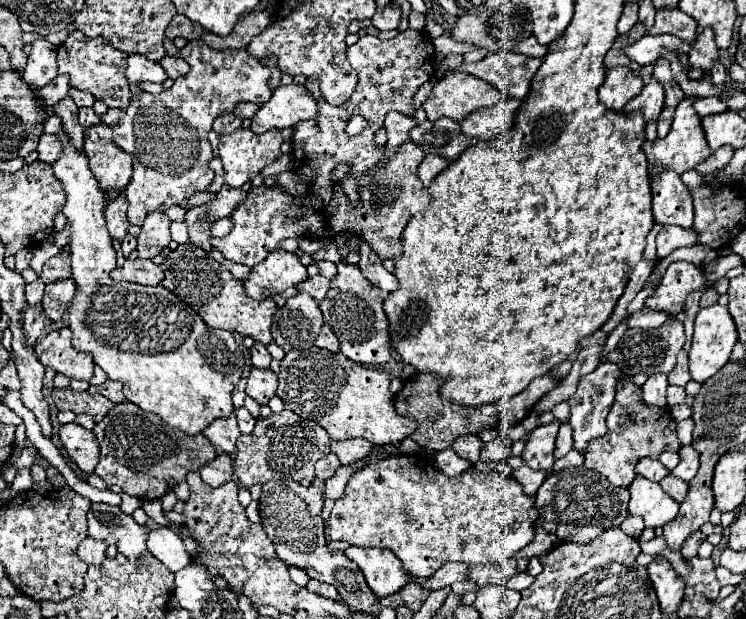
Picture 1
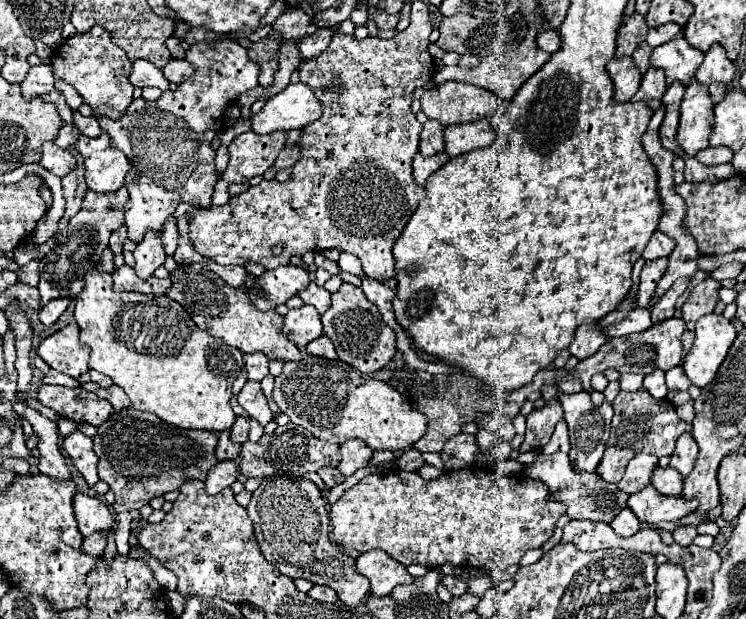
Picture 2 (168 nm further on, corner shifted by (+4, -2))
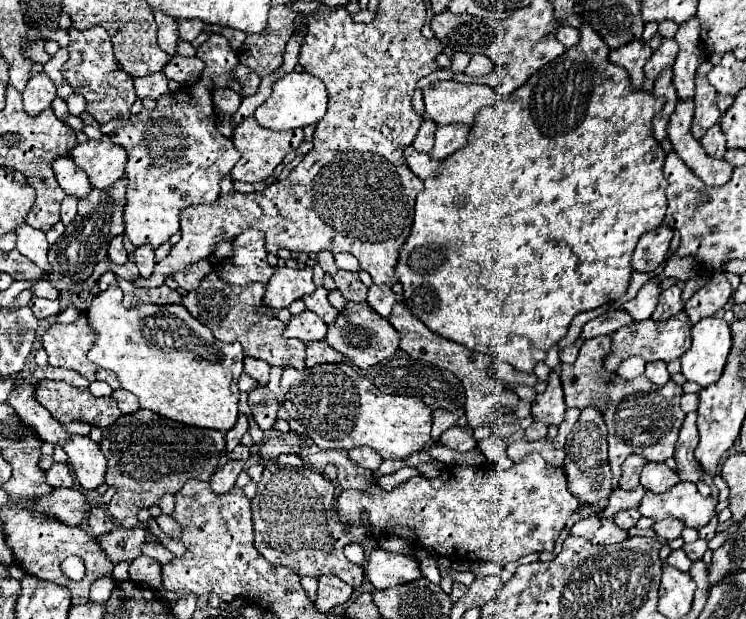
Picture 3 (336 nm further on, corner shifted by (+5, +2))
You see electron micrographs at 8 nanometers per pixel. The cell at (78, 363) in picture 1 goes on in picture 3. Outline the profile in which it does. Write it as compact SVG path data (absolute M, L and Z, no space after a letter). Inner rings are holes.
M80 314L74 324L52 324L44 334L44 350L50 358L48 362L52 366L72 368L90 382L96 380L98 370L98 366L86 358L94 342L96 332L92 330L86 314Z

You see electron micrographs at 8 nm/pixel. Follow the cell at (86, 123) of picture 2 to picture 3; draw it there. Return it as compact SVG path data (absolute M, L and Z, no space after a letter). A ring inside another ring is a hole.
M84 112L82 116L80 116L82 120L84 120L84 134L88 136L88 138L92 138L92 140L100 140L102 138L102 132L100 132L100 124L88 114L88 112Z

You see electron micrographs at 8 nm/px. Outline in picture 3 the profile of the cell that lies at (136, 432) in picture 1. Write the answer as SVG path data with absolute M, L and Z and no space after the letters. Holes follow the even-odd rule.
M150 410L122 416L104 430L100 450L108 458L106 484L116 488L116 494L108 502L108 514L124 528L136 528L140 524L140 508L156 506L164 494L176 494L192 478L210 480L214 474L218 456L224 450L224 434L218 430L196 430L200 438L188 444L188 430L192 428Z

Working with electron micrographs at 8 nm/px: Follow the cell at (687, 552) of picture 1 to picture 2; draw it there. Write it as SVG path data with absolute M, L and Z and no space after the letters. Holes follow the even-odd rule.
M681 526L681 528L673 530L673 538L675 538L675 542L677 542L679 546L683 546L683 548L691 546L695 536L697 536L697 530L695 530L695 526Z

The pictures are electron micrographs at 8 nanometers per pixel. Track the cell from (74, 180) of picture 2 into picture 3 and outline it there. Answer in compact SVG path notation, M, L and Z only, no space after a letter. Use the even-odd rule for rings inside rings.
M66 196L64 202L62 202L62 212L60 212L60 220L64 226L68 226L74 216L76 216L76 206L78 206L78 200L74 196Z

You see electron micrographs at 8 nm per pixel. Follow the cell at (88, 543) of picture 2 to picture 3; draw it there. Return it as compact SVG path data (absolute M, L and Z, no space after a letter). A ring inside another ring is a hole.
M92 508L88 512L88 526L90 526L90 534L92 536L100 536L100 534L106 534L112 530L114 522L112 518L106 514L104 508Z

